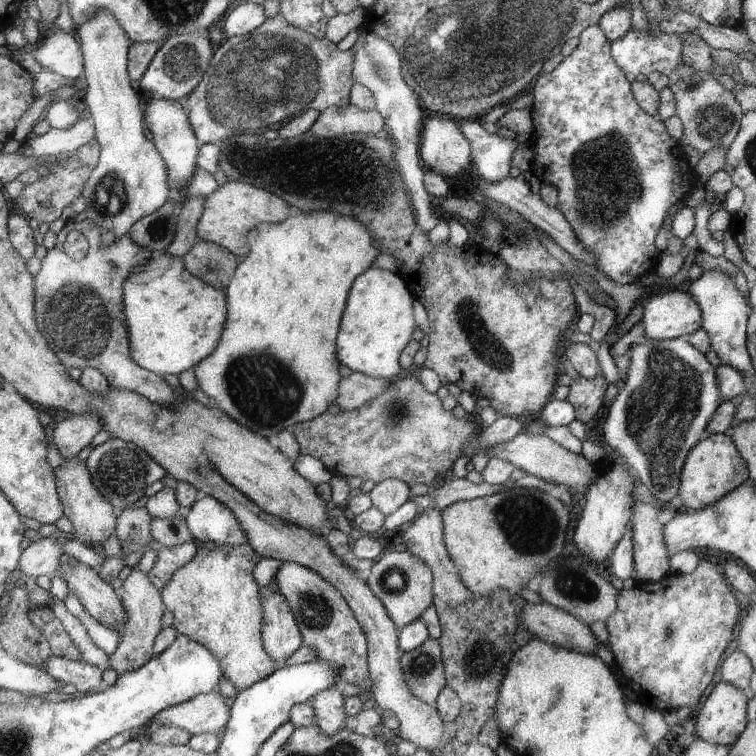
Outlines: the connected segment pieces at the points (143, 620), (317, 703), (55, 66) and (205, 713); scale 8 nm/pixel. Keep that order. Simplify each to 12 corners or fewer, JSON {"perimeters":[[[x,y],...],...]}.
{"perimeters":[[[131,568],[115,592],[127,620],[109,670],[135,672],[155,656],[161,590]],[[339,686],[293,706],[295,728],[317,724],[333,736],[347,728],[345,698]],[[61,30],[43,38],[35,60],[75,80],[85,72],[81,44]],[[219,694],[165,708],[151,720],[159,726],[223,736],[227,716]]]}

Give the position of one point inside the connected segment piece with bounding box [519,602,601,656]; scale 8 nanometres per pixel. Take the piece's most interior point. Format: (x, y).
(547, 623)

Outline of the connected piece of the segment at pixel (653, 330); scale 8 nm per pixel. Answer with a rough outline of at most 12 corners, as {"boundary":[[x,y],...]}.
{"boundary":[[663,288],[643,304],[643,338],[701,328],[689,292]]}

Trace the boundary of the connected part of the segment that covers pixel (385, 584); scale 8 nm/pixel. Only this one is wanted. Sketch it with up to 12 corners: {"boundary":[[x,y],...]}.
{"boundary":[[403,548],[365,582],[395,628],[431,604],[433,570]]}

